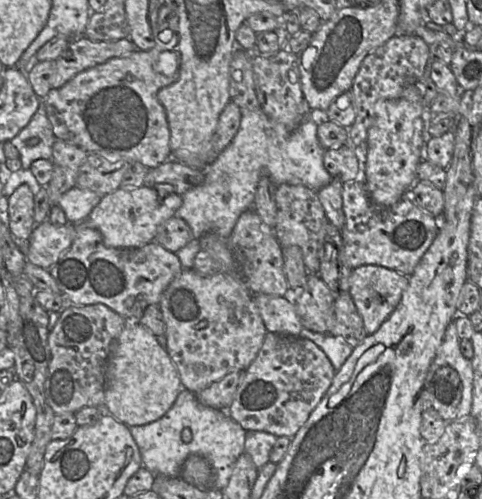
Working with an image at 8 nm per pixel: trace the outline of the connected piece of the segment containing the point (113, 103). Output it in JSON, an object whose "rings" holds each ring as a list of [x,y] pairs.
{"rings":[[[152,48],[139,50],[125,57],[88,68],[60,88],[51,88],[41,99],[57,139],[70,142],[88,153],[100,152],[108,159],[139,162],[147,168],[156,167],[171,156],[170,130],[166,112],[157,98],[158,91],[178,78],[179,56],[176,51]]]}

